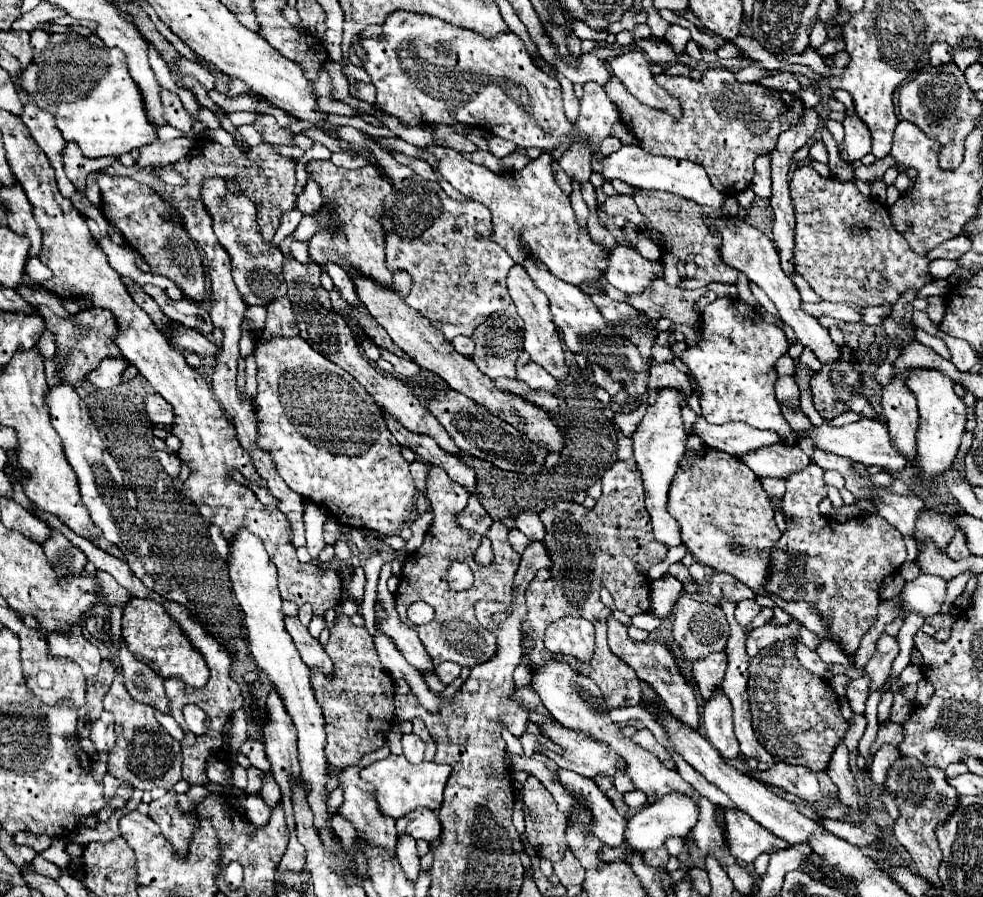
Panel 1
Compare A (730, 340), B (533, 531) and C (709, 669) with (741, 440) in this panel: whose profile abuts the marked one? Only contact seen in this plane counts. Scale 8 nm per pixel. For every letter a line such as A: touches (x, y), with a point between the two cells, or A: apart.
A: touches (746, 424)
B: apart
C: apart

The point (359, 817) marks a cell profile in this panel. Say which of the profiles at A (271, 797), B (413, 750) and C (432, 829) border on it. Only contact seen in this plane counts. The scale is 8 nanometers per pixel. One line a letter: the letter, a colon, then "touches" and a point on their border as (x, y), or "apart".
A: apart
B: apart
C: touches (395, 827)

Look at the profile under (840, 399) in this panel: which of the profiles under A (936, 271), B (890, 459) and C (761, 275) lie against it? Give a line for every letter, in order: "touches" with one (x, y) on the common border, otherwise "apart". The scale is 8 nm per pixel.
A: apart
B: touches (867, 418)
C: touches (837, 362)

